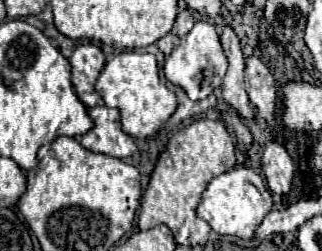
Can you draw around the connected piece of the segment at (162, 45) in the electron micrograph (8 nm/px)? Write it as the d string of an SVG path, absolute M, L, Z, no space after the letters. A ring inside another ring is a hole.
M167 34L167 36L163 36L163 38L157 42L159 50L161 50L165 56L169 56L171 50L173 50L177 44L179 44L179 38L177 38L175 34Z

